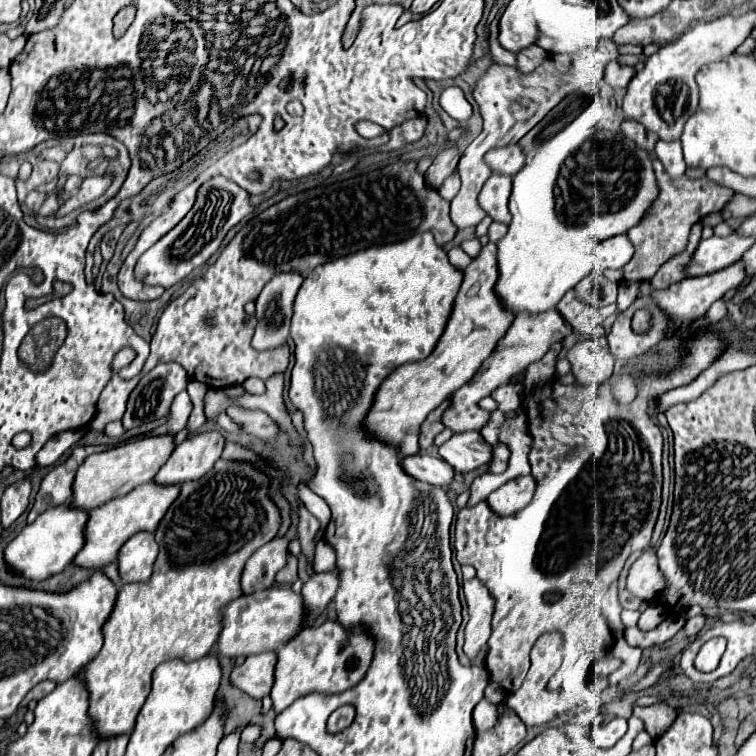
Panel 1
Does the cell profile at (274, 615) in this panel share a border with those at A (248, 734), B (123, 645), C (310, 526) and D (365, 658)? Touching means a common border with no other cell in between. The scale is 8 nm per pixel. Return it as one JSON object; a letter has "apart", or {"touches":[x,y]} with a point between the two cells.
{"A":"apart","B":{"touches":[222,619]},"C":"apart","D":{"touches":[294,639]}}

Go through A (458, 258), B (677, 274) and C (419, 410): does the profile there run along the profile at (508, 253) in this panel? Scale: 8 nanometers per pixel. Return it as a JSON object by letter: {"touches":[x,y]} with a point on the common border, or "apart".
{"A":"apart","B":"apart","C":{"touches":[496,283]}}

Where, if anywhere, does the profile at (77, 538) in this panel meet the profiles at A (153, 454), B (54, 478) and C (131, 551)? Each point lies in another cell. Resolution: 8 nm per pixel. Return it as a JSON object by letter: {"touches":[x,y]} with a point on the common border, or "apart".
{"A":{"touches":[78,507]},"B":{"touches":[47,510]},"C":"apart"}

